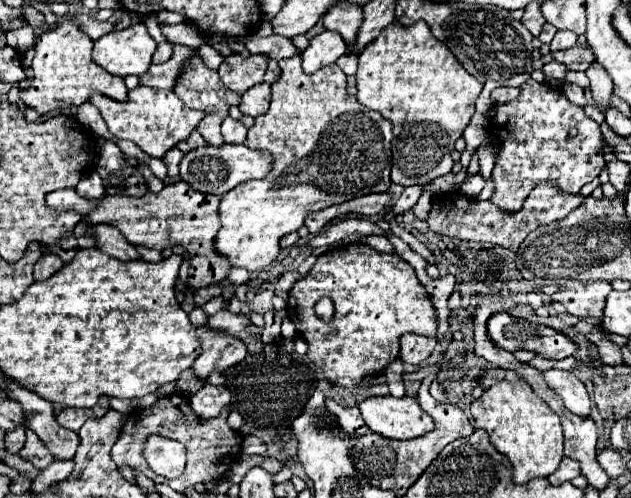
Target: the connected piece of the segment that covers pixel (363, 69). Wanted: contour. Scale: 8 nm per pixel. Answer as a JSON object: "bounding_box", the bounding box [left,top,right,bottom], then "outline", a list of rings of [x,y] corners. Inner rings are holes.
{"bounding_box":[357,21,481,177],"outline":[[[419,21],[409,27],[401,23],[387,25],[375,41],[371,41],[359,53],[359,69],[357,69],[357,101],[369,109],[379,111],[385,119],[393,123],[393,169],[403,171],[407,177],[421,175],[427,169],[435,167],[435,177],[441,177],[451,171],[453,159],[451,149],[457,137],[463,135],[463,129],[471,121],[475,113],[475,101],[481,93],[479,81],[473,75],[463,71],[463,65],[431,35],[427,23]]]}

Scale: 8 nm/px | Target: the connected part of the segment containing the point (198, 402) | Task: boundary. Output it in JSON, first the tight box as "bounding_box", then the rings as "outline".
{"bounding_box":[189,383,231,417],"outline":[[[207,383],[203,389],[199,389],[195,395],[191,395],[189,401],[197,415],[215,417],[215,413],[219,413],[227,403],[230,403],[231,394],[223,385],[215,387],[215,385]]]}

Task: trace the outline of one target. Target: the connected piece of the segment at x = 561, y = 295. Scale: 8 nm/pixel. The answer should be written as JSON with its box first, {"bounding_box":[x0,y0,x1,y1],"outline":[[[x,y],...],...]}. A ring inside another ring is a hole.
{"bounding_box":[551,281,611,317],"outline":[[[569,281],[563,285],[551,301],[559,301],[575,317],[601,317],[605,299],[611,293],[611,283],[607,281]]]}

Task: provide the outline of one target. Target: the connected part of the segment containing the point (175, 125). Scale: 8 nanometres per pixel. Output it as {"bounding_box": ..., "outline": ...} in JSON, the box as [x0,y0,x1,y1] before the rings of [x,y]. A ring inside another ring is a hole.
{"bounding_box":[89,85,203,159],"outline":[[[143,85],[129,91],[127,101],[123,103],[115,103],[115,99],[107,99],[105,95],[91,95],[89,103],[101,111],[109,131],[117,139],[129,139],[137,147],[141,147],[149,157],[157,159],[161,159],[179,141],[187,139],[189,133],[203,119],[203,111],[185,107],[185,103],[171,89],[153,89]]]}

